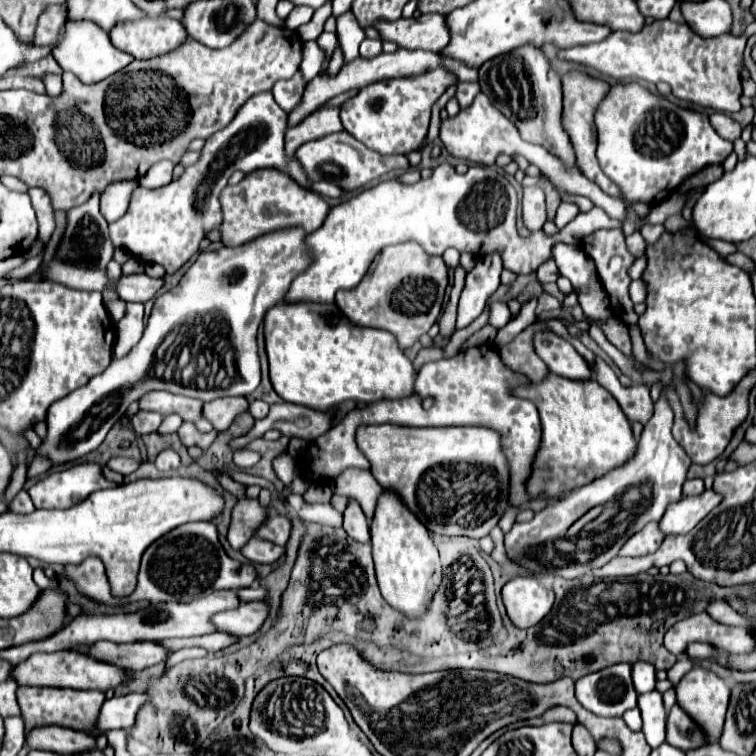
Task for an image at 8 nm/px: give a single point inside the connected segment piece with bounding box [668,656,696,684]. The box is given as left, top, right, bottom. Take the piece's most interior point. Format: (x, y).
(684, 663)

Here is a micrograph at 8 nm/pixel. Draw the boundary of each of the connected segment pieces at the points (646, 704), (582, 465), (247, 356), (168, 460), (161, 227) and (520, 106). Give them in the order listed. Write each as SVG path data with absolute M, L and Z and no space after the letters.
M652 690L644 696L638 698L638 708L642 712L642 720L644 720L644 736L646 742L656 748L666 740L666 718L668 712L662 704L662 694L658 690Z
M548 374L548 382L516 388L514 394L536 402L542 422L542 440L532 460L532 472L524 482L530 498L552 500L596 478L602 478L614 468L624 466L636 454L638 440L632 434L630 422L620 404L596 380L572 382L556 374Z
M280 230L280 234L264 234L238 248L226 246L212 252L200 252L196 262L182 276L182 280L172 290L156 298L140 342L126 356L112 360L108 370L90 378L86 386L60 398L48 408L48 432L42 444L34 450L34 456L48 458L52 466L82 458L104 442L108 430L116 424L120 416L124 416L126 408L132 402L140 400L146 392L152 390L184 394L200 398L204 402L220 396L252 394L260 384L256 332L266 312L276 306L280 298L284 298L292 278L300 274L300 270L304 270L304 246L300 246L300 242L304 242L304 230Z
M162 450L162 452L156 456L154 464L156 464L156 468L158 468L160 472L170 472L170 470L180 468L182 462L180 462L178 452L174 452L174 450Z
M262 92L252 96L236 114L236 118L220 132L216 132L214 136L210 136L202 148L202 156L200 160L186 168L186 172L178 178L172 180L170 184L162 186L162 188L154 188L154 190L146 190L146 188L136 188L128 206L128 212L110 224L110 238L112 244L118 248L126 248L130 254L138 256L142 262L154 262L164 266L166 274L174 274L180 266L184 266L192 256L196 256L200 252L200 242L206 238L206 234L214 228L220 228L222 224L222 208L220 208L220 192L224 190L228 178L232 176L234 170L242 170L244 174L250 174L254 170L264 170L264 168L276 168L276 170L284 170L292 180L296 180L300 186L314 190L316 194L322 196L330 196L330 198L338 198L342 194L342 190L338 190L338 186L334 186L332 182L308 182L306 172L302 168L302 164L294 158L288 156L284 150L284 132L286 132L286 118L288 114L274 102L270 92Z
M520 46L508 54L500 54L488 62L482 64L482 68L478 70L480 72L480 86L482 86L482 92L488 94L494 102L496 102L496 108L506 116L506 118L512 118L512 122L516 122L522 138L526 142L534 142L534 144L540 144L544 146L550 154L558 156L564 166L576 166L576 156L574 156L574 148L572 148L572 142L562 126L562 84L560 84L560 76L550 68L546 56L542 54L540 48L536 46Z

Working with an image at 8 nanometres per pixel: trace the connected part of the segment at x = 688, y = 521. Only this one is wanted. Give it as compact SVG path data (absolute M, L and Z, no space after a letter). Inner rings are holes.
M706 490L700 496L684 496L680 502L668 506L660 520L660 530L668 534L688 534L712 508L722 502L722 496L714 490Z

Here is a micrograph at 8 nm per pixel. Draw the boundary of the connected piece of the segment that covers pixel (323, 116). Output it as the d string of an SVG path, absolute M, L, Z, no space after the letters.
M322 106L316 112L312 112L300 126L292 128L286 132L286 150L288 154L294 154L298 146L304 142L328 136L332 132L340 132L342 122L340 122L340 108L338 106Z

